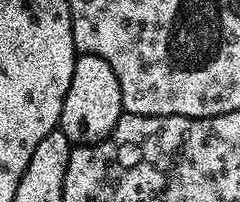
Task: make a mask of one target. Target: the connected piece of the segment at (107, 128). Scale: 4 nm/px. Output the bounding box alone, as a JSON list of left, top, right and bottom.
[59,54,123,145]

